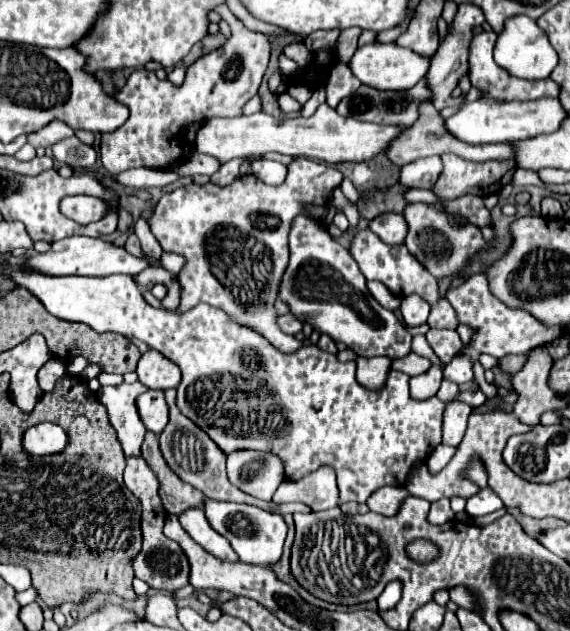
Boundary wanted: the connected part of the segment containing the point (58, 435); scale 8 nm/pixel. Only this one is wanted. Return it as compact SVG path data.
M38 423L24 433L22 445L28 455L56 455L68 445L68 435L62 427L54 423Z

